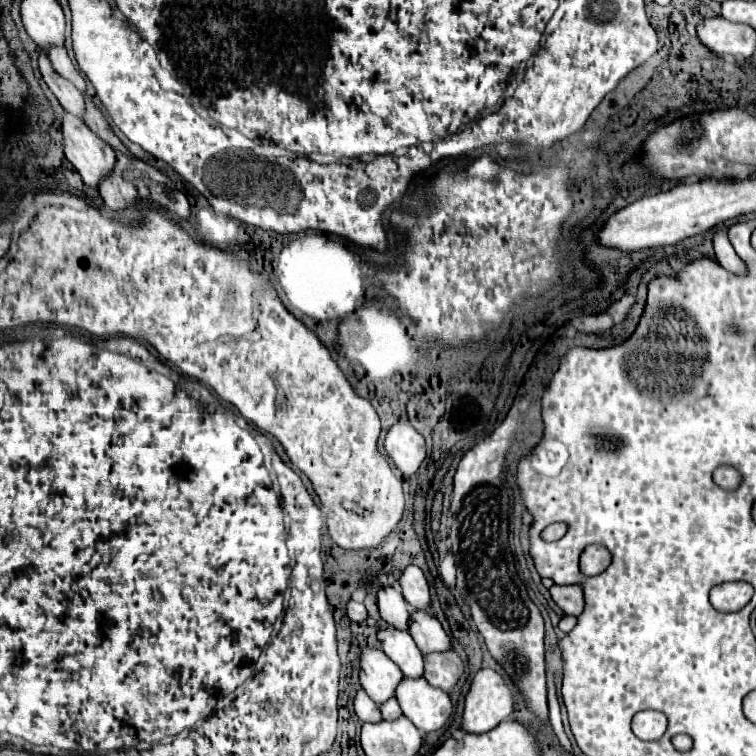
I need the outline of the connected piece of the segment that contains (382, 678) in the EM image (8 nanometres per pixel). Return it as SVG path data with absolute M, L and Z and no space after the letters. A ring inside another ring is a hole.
M365 648L361 652L359 678L369 698L381 706L383 702L395 696L395 690L403 680L403 672L399 670L399 666L393 664L393 660L385 656L385 652L375 648Z

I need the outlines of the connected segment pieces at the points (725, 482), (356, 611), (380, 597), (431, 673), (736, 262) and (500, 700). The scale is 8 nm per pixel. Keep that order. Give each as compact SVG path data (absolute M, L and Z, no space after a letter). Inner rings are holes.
M719 466L713 472L713 480L717 486L721 486L725 490L735 490L741 484L741 474L731 466Z
M349 600L349 604L347 604L347 616L349 616L353 622L363 622L363 620L367 618L365 604L355 602L355 600Z
M387 586L381 588L377 592L377 606L381 612L381 618L391 624L397 630L409 630L409 618L411 618L411 610L407 606L407 602L403 600L401 592L397 592L395 588Z
M441 652L441 654L431 654L425 656L425 674L423 678L435 686L441 688L443 692L451 692L459 678L465 672L465 664L455 652Z
M715 230L713 232L713 246L715 246L717 262L723 268L727 268L735 276L745 276L747 274L747 264L735 254L731 242L727 240L727 232L725 230Z
M481 668L475 674L473 684L465 696L461 726L463 730L475 734L489 732L501 720L509 718L513 710L515 698L505 678L491 668Z

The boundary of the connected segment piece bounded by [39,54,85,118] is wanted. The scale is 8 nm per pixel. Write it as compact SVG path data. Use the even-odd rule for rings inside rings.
M43 54L39 58L39 70L41 70L41 76L47 82L49 90L57 96L59 104L67 112L71 112L73 116L83 118L85 116L85 98L83 98L83 94L79 90L75 90L75 86L67 84L67 80L61 80L61 76L55 76L55 70L51 68L51 64L47 60L47 54Z

